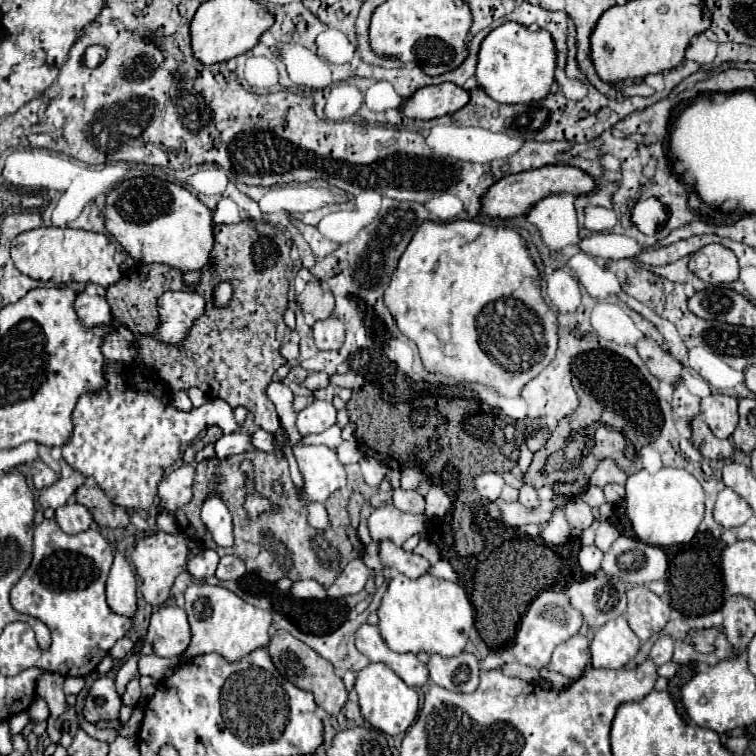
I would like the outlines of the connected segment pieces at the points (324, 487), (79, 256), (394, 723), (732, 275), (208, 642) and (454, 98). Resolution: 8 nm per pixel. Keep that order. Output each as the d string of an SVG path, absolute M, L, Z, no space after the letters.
M293 444L293 454L305 480L305 502L325 502L335 490L345 488L345 466L331 448Z
M41 226L19 234L11 242L11 258L15 266L29 278L67 284L67 282L95 282L109 288L121 280L121 270L113 260L115 244L105 234L95 234L87 230Z
M377 662L365 666L357 674L355 682L355 692L359 696L359 706L361 714L367 722L371 722L373 728L385 732L385 734L403 734L417 718L419 712L419 696L415 688L407 686L387 664Z
M709 244L691 254L689 268L697 278L711 284L727 284L739 278L739 262L735 252L721 244Z
M193 582L185 590L185 612L189 616L191 624L191 644L185 650L187 658L217 652L225 656L229 662L239 660L241 656L249 654L255 648L267 646L269 642L269 628L271 628L271 612L261 610L243 598L239 598L235 592L207 582Z
M453 82L425 86L407 100L403 114L417 120L431 120L461 110L469 102L469 98L469 92Z

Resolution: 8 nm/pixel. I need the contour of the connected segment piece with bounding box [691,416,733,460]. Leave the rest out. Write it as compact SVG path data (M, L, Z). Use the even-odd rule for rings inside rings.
M699 416L691 420L691 444L711 460L727 460L733 454L733 442L719 440Z

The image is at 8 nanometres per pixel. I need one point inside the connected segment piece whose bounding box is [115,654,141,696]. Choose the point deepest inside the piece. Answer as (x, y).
(128, 671)

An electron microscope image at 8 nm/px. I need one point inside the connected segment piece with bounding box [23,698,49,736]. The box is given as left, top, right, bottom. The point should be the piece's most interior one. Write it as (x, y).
(38, 711)

